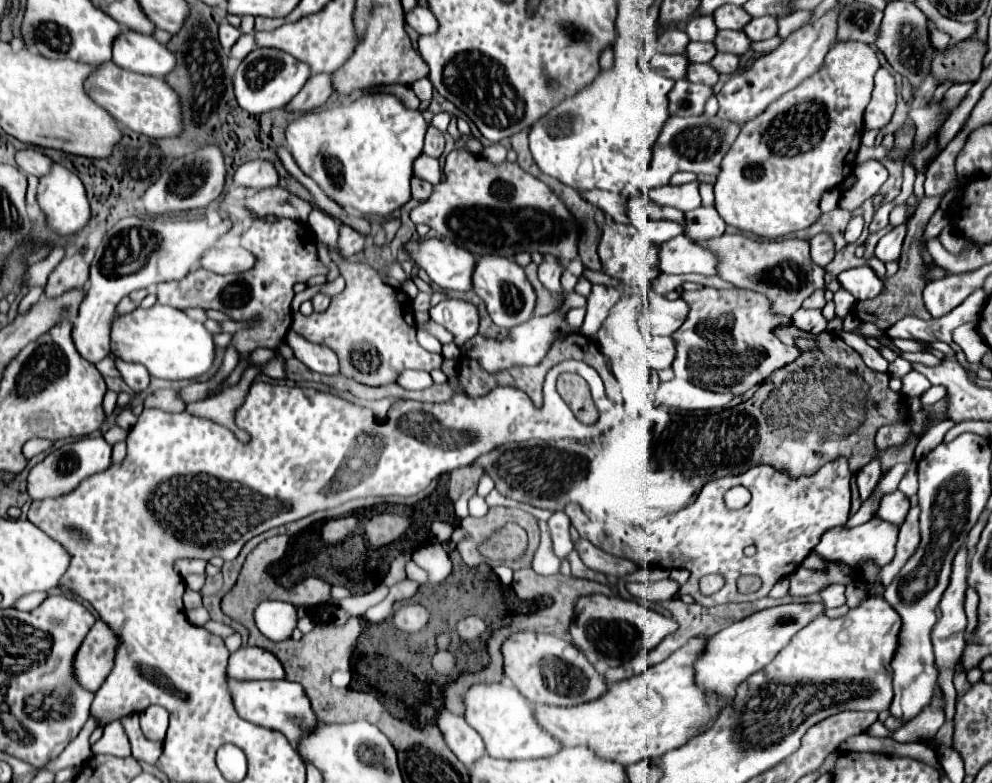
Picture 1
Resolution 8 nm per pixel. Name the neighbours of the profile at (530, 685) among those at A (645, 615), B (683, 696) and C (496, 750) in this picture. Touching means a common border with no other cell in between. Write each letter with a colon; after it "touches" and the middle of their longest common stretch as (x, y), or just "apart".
A: touches (582, 651)
B: touches (574, 704)
C: touches (520, 692)

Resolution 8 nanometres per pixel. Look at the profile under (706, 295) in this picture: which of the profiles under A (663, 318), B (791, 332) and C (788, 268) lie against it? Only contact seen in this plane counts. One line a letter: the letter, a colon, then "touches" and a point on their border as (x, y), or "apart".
A: touches (687, 313)
B: touches (784, 342)
C: touches (765, 296)

